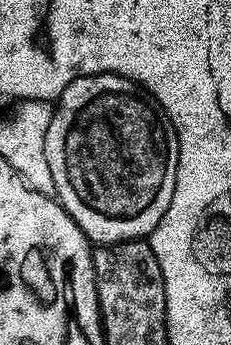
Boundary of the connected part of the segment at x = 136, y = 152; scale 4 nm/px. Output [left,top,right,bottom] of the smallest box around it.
[45,73,177,245]

